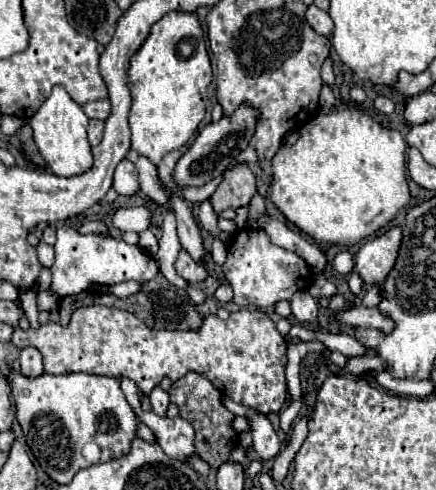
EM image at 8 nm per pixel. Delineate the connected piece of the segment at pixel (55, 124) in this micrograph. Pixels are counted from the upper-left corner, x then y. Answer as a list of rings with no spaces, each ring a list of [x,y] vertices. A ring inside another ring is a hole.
[[[53,87],[51,95],[47,101],[39,107],[39,111],[29,119],[29,125],[33,127],[33,137],[39,153],[43,155],[47,167],[55,175],[61,177],[73,177],[81,175],[91,169],[93,165],[93,155],[91,155],[91,145],[87,141],[87,115],[83,109],[69,97],[69,93],[63,87]]]

